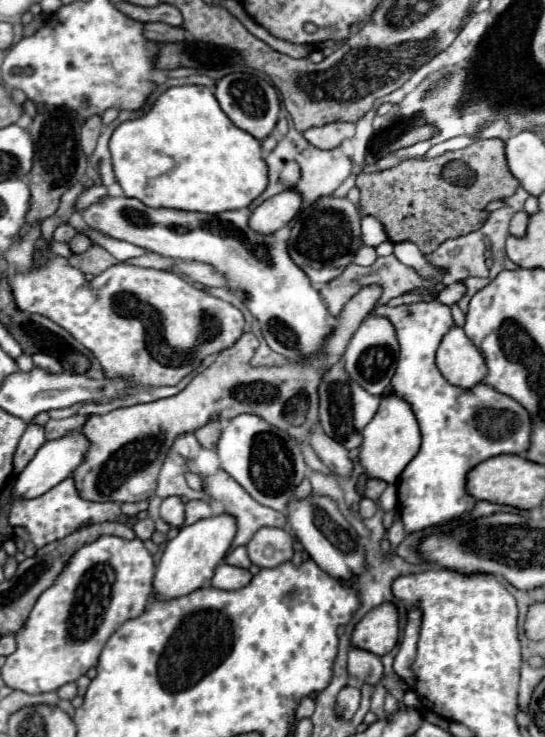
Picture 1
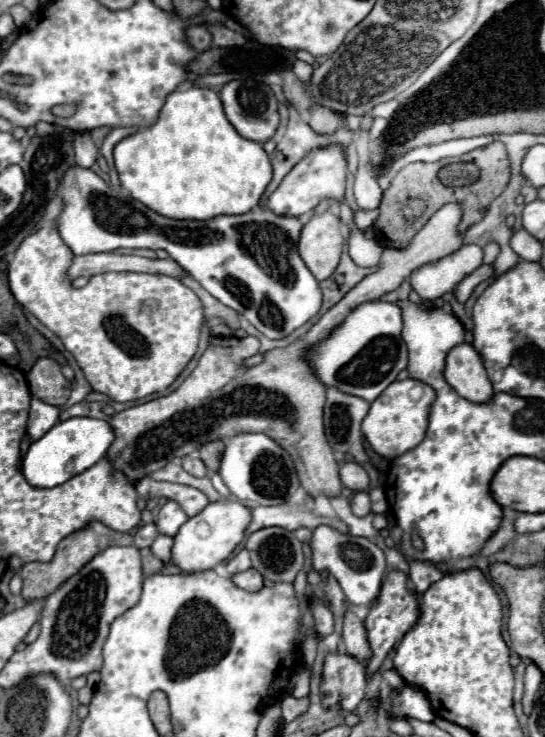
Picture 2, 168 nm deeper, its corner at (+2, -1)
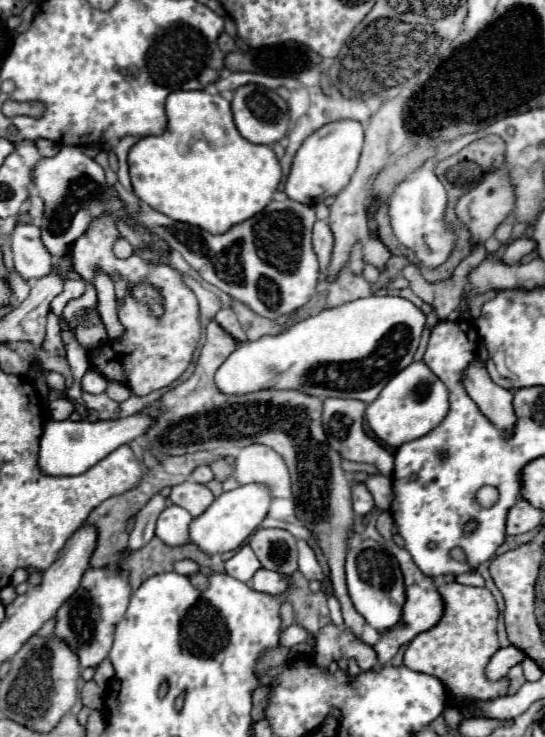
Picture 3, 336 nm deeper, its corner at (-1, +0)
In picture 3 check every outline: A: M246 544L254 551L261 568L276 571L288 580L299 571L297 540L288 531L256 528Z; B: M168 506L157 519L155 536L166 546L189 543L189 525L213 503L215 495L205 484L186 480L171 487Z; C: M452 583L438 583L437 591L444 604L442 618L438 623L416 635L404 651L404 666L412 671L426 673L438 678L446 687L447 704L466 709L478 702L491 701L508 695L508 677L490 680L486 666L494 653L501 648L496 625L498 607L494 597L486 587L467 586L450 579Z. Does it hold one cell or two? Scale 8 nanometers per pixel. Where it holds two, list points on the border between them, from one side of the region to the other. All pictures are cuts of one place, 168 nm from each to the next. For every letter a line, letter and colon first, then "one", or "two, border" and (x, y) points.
A: one
B: two, border (168, 503), (181, 506), (192, 518)
C: one

